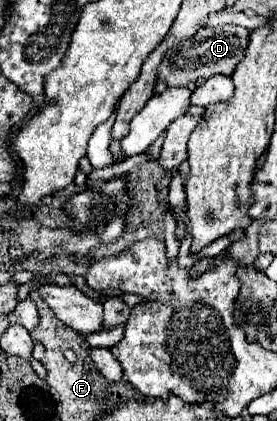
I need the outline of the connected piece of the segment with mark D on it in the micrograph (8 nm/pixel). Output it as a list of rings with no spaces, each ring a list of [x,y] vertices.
[[[225,24],[217,28],[201,28],[195,36],[183,40],[181,44],[173,46],[159,68],[157,80],[169,84],[169,86],[187,86],[189,82],[195,82],[197,78],[211,78],[215,74],[231,76],[235,66],[241,62],[245,48],[249,42],[249,30],[235,24]]]

